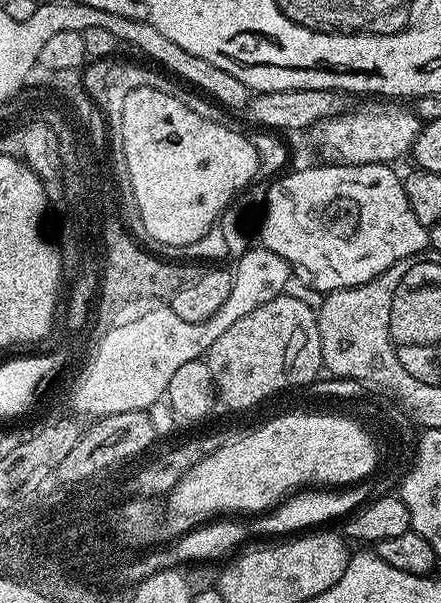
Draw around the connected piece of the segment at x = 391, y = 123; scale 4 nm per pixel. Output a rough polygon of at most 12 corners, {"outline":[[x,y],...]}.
{"outline":[[373,106],[320,121],[326,159],[378,166],[406,157],[423,122]]}

